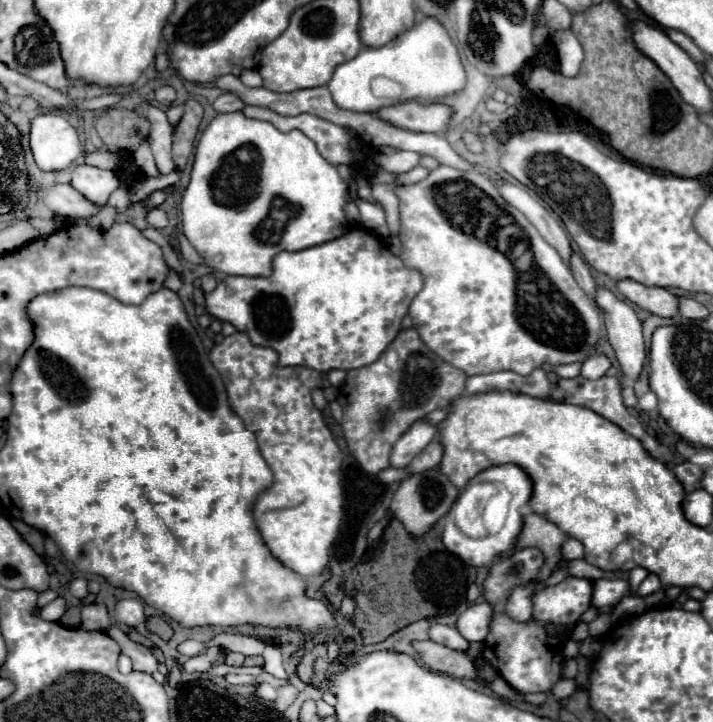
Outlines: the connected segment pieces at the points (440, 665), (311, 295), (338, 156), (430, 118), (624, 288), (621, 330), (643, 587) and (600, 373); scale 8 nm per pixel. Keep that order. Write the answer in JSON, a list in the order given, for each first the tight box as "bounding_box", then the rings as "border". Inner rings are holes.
[{"bounding_box":[414,641,476,681],"border":[[[418,641],[418,643],[414,643],[414,647],[416,647],[418,657],[422,659],[422,663],[428,669],[438,671],[438,673],[446,673],[456,679],[466,677],[466,679],[476,681],[476,667],[466,653],[448,649],[440,643],[434,643],[434,641]]]},{"bounding_box":[204,229,422,373],"border":[[[350,229],[346,235],[334,239],[334,241],[328,241],[328,243],[322,243],[322,245],[316,245],[316,247],[310,247],[310,249],[302,249],[302,251],[282,251],[274,257],[274,271],[270,277],[226,277],[214,291],[210,293],[204,293],[204,301],[206,301],[206,311],[210,315],[214,315],[216,319],[222,319],[222,321],[228,321],[232,323],[238,331],[248,333],[250,341],[254,345],[260,345],[260,347],[270,347],[274,349],[280,359],[278,359],[278,365],[280,367],[286,367],[286,365],[304,365],[308,369],[314,369],[314,371],[320,371],[320,373],[328,373],[332,369],[358,369],[358,367],[364,367],[364,365],[370,365],[372,361],[376,361],[376,357],[380,357],[380,353],[394,341],[396,333],[400,331],[400,323],[404,319],[404,315],[408,313],[408,307],[414,299],[414,295],[422,289],[422,277],[416,269],[408,269],[400,257],[392,255],[388,251],[388,247],[384,245],[384,241],[368,231],[368,229]]]},{"bounding_box":[266,113,354,165],"border":[[[308,113],[295,117],[266,117],[266,119],[280,131],[292,131],[292,129],[302,131],[316,143],[320,155],[332,165],[354,163],[354,153],[348,149],[350,135],[342,127]]]},{"bounding_box":[376,101,454,133],"border":[[[404,101],[398,105],[390,105],[380,109],[376,115],[400,129],[416,131],[416,133],[442,133],[454,109],[444,103],[430,103],[422,105],[418,101]]]},{"bounding_box":[616,279,680,317],"border":[[[630,279],[618,281],[616,287],[626,299],[630,299],[638,307],[646,309],[648,313],[654,313],[660,317],[674,317],[678,313],[680,299],[678,299],[678,295],[670,293],[668,289],[646,287],[646,285],[640,285],[636,281],[630,281]]]},{"bounding_box":[594,285,646,379],"border":[[[604,285],[596,287],[594,301],[598,309],[604,313],[608,341],[616,353],[616,359],[624,375],[636,379],[642,371],[646,357],[640,319],[628,303],[618,299],[614,291],[606,289]]]},{"bounding_box":[638,575,662,597],"border":[[[648,575],[648,577],[640,583],[638,595],[640,595],[640,597],[646,597],[646,595],[652,595],[652,593],[656,593],[656,591],[660,591],[660,589],[662,589],[660,579],[658,579],[656,575]]]},{"bounding_box":[580,355,610,379],"border":[[[592,355],[584,361],[582,369],[580,369],[580,375],[586,377],[586,379],[600,379],[606,375],[606,371],[610,369],[610,361],[608,357],[604,355]]]}]

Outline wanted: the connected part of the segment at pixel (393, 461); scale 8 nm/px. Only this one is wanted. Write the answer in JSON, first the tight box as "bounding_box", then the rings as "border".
{"bounding_box":[390,421,438,469],"border":[[[416,421],[392,447],[390,451],[390,467],[402,469],[420,453],[434,437],[438,435],[438,427],[426,423],[426,421]]]}

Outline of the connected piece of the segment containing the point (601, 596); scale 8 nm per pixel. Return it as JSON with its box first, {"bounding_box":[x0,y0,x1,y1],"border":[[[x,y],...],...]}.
{"bounding_box":[594,579,628,607],"border":[[[598,579],[594,581],[594,607],[614,605],[622,595],[628,595],[628,583],[624,579]]]}

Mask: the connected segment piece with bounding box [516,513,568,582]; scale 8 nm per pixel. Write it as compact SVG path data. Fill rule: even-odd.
M526 513L522 531L516 539L516 547L538 547L545 557L545 566L538 573L537 582L545 582L552 574L552 569L560 561L560 547L568 539L564 531L560 531L554 523L538 513Z

